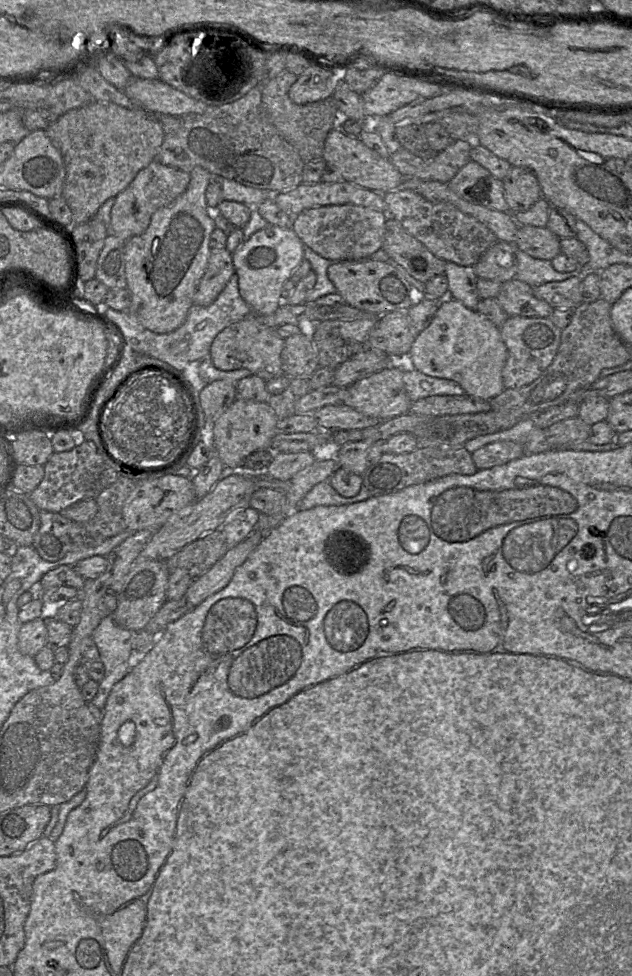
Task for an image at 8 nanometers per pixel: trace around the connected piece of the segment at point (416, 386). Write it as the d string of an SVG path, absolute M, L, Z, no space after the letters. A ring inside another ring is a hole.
M405 363L403 382L408 398L412 403L432 396L463 396L464 389L452 380L425 375Z

